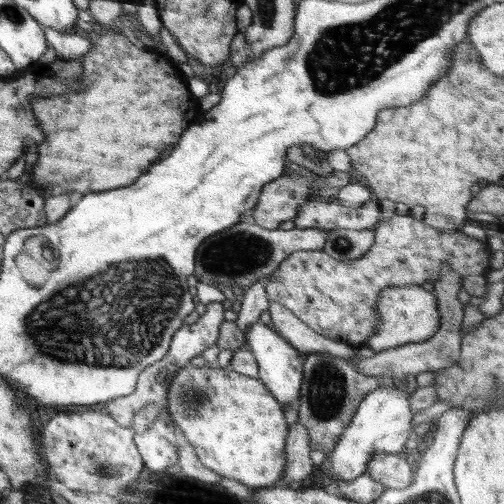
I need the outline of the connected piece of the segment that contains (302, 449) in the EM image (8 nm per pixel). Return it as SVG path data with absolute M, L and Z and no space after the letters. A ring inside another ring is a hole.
M296 422L287 430L287 438L285 441L286 463L284 463L284 473L280 477L279 486L286 488L289 482L304 481L314 471L314 464L310 458L310 448L308 446L308 432L306 428Z

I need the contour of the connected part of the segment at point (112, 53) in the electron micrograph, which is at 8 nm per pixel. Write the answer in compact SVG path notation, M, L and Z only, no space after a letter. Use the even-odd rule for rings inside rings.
M115 26L104 29L104 33L94 42L93 49L82 57L82 62L82 92L30 99L35 117L40 118L40 130L44 130L46 136L44 142L38 146L36 166L29 169L32 182L38 188L48 188L56 184L64 188L62 192L80 192L85 195L88 192L130 186L154 163L160 152L180 140L182 132L190 126L194 118L197 120L198 116L204 114L200 109L200 97L194 98L188 92L188 82L178 71L178 61L164 52L146 52L137 41Z

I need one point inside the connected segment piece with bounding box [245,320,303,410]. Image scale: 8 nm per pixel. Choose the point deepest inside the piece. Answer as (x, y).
(280, 368)

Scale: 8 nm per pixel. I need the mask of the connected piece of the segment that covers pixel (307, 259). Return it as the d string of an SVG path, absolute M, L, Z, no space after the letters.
M395 214L388 220L382 220L373 228L373 232L375 239L370 250L360 258L348 262L334 260L323 249L299 250L299 252L292 253L268 276L269 283L265 286L267 297L270 301L283 304L318 334L336 342L343 342L352 348L365 347L365 340L375 331L375 326L379 321L376 309L377 300L384 289L413 284L422 286L426 281L436 283L443 264L449 264L450 268L461 278L466 278L470 274L486 276L492 269L490 267L491 250L487 242L468 237L460 230L454 232L436 230L424 224L423 219L415 219L410 214Z

